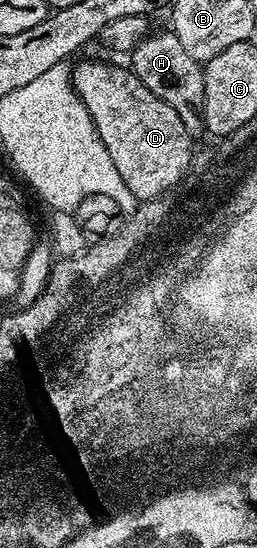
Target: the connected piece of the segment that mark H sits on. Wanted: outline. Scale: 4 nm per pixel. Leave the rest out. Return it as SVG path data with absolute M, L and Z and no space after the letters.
M170 30L149 34L130 53L130 71L158 98L162 98L178 114L183 124L192 124L204 114L204 70L201 61L190 58L182 50L182 42Z

